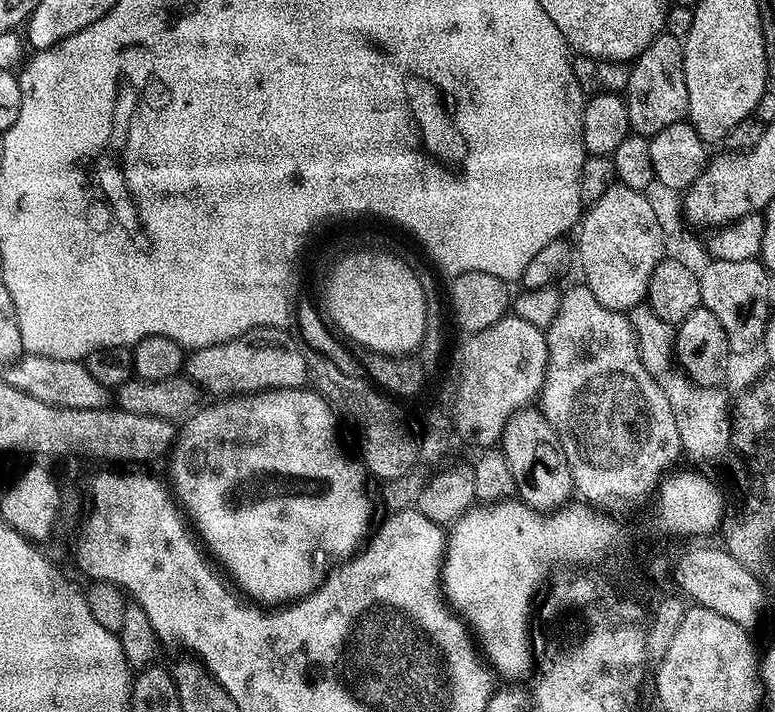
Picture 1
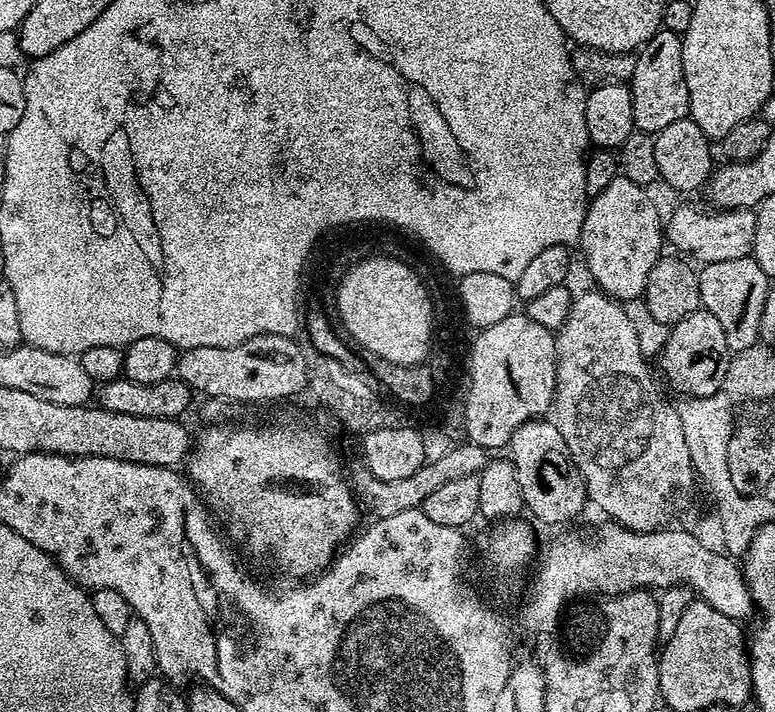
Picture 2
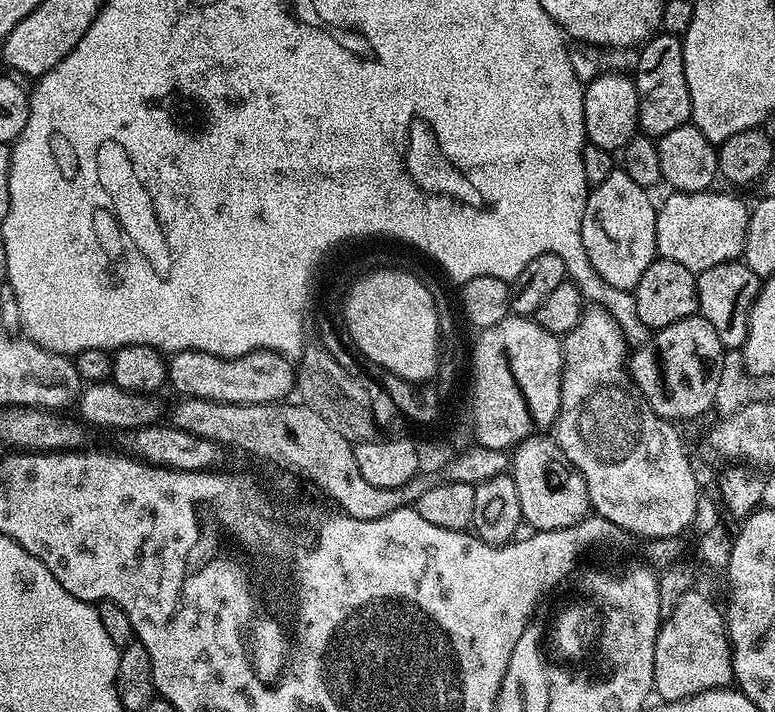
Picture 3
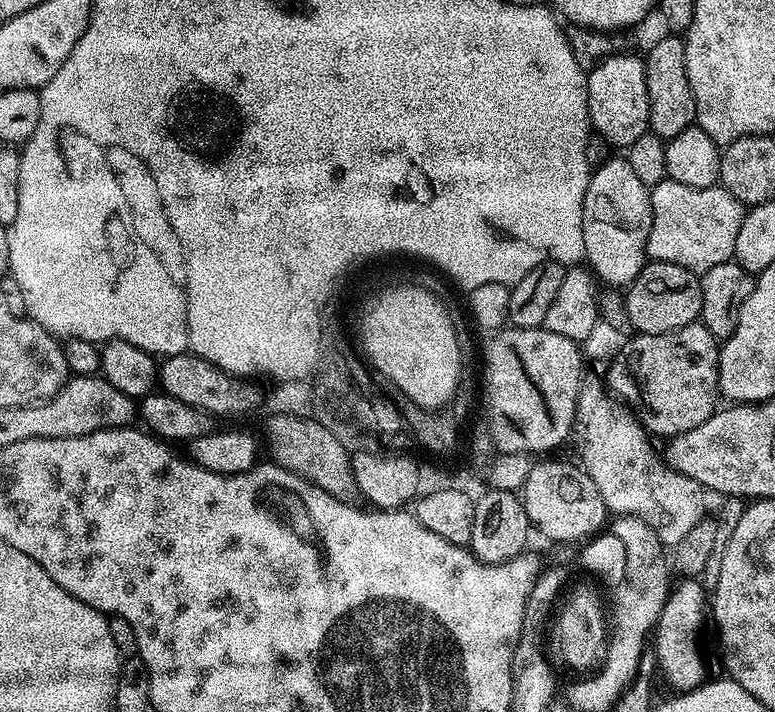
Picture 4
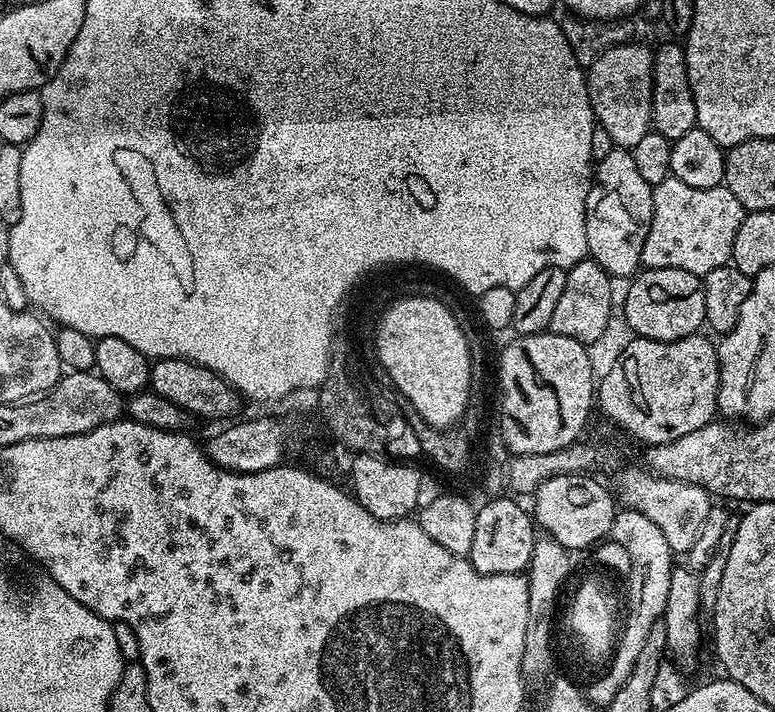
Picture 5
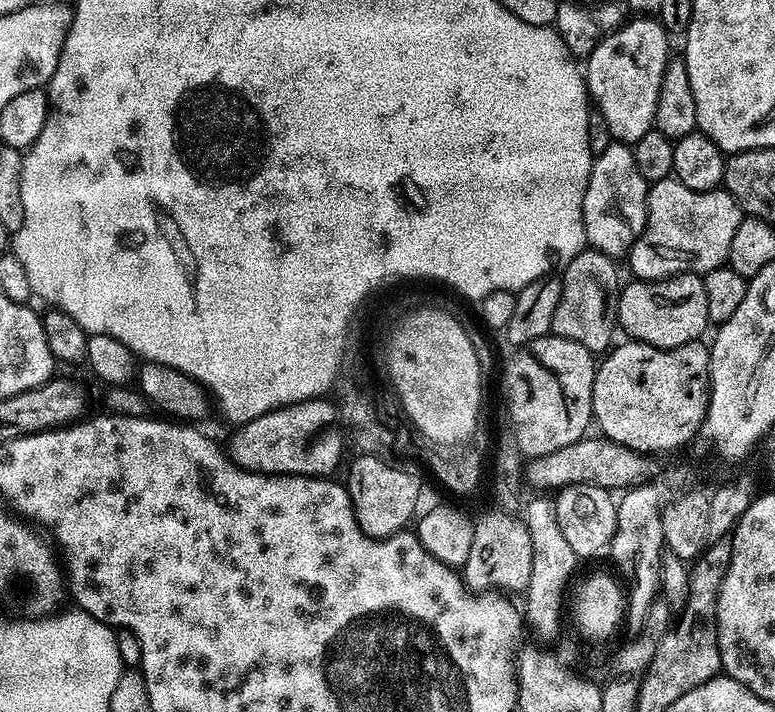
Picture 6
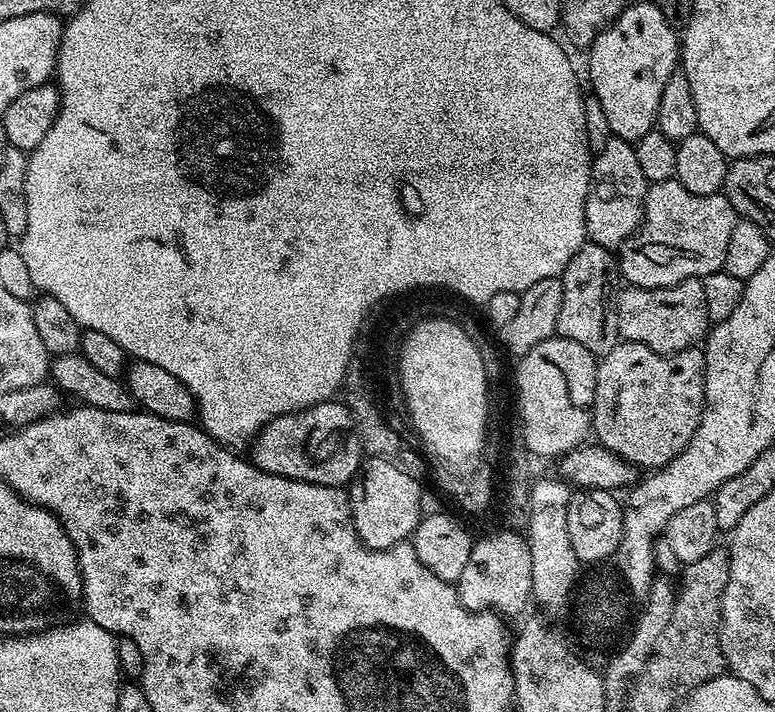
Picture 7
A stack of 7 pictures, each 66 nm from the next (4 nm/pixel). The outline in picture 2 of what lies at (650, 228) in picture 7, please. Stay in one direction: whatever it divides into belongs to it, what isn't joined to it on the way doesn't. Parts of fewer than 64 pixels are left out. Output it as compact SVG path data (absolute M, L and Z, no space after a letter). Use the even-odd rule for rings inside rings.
M684 204L672 212L672 217L666 220L666 240L669 245L673 244L685 257L693 261L700 260L701 265L713 264L714 262L730 262L730 258L742 258L752 251L754 242L754 228L756 226L756 214L751 208L730 208L727 210L707 210L699 212L696 208Z

